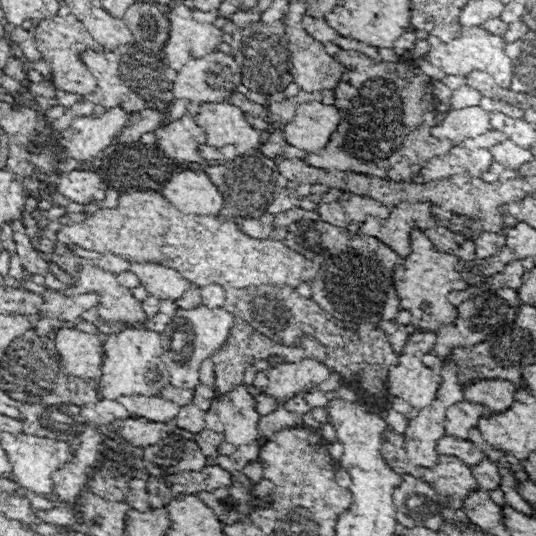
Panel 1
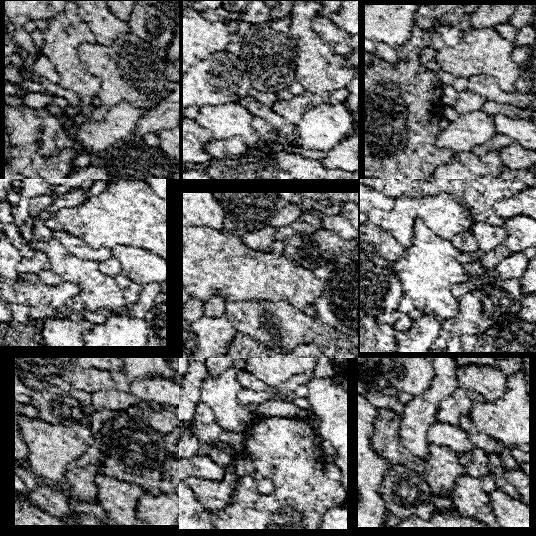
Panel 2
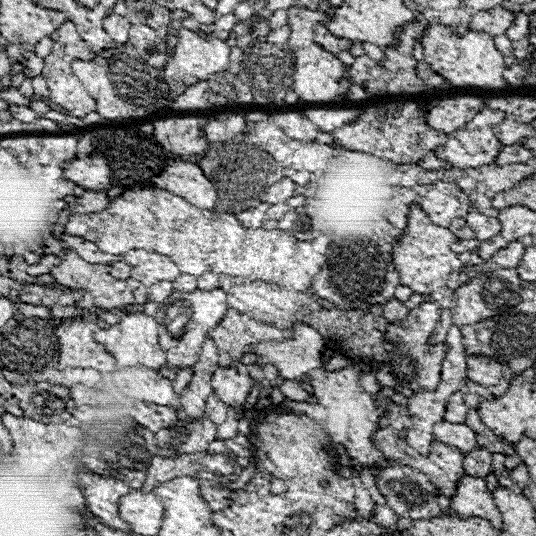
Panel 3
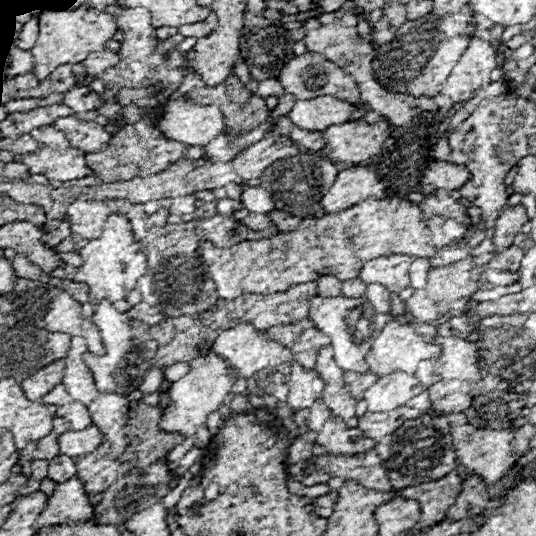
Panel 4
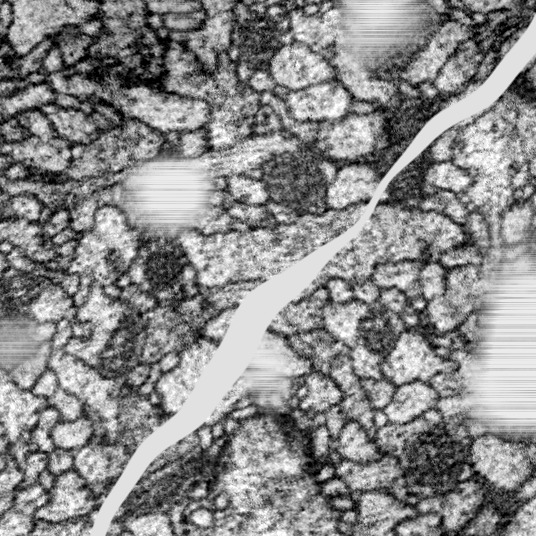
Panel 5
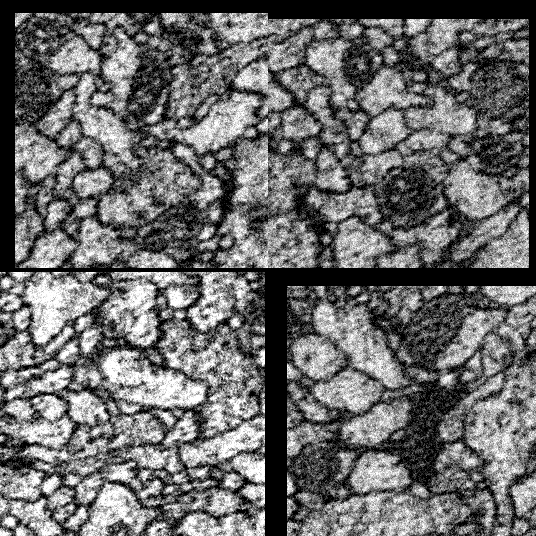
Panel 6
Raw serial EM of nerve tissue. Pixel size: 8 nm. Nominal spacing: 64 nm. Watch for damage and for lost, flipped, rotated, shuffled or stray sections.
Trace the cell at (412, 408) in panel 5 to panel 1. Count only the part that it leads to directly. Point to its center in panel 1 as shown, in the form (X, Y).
(155, 409)

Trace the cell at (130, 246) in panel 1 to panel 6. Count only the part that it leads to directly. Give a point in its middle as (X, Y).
(362, 526)

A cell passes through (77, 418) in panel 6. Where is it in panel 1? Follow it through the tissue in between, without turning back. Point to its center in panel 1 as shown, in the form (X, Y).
(459, 125)

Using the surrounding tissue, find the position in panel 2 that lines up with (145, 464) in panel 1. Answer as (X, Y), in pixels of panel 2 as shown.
(160, 453)

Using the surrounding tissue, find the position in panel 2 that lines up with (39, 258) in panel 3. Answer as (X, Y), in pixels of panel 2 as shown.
(26, 254)

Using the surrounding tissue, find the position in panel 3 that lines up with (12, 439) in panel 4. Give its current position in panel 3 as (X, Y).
(523, 430)

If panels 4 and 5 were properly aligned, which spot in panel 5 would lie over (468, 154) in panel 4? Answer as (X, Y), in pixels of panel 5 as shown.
(474, 159)

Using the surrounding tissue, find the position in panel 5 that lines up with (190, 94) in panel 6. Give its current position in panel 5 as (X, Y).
(163, 339)

